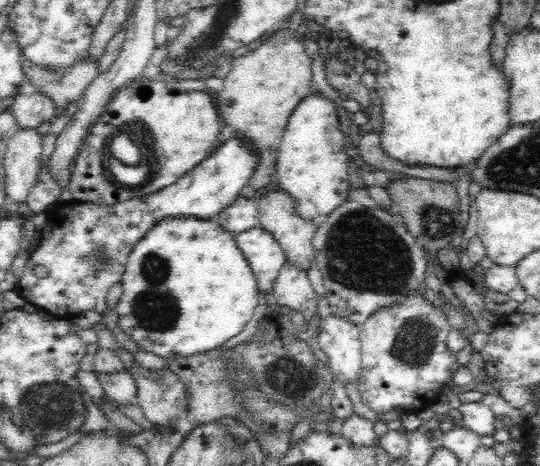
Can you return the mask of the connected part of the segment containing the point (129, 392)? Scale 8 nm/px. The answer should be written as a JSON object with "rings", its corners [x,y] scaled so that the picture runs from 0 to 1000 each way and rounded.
{"rings":[[[172,796],[189,830],[191,845],[204,850],[209,865],[215,867],[246,867],[252,850],[252,822],[244,805],[233,796],[189,798]]]}

